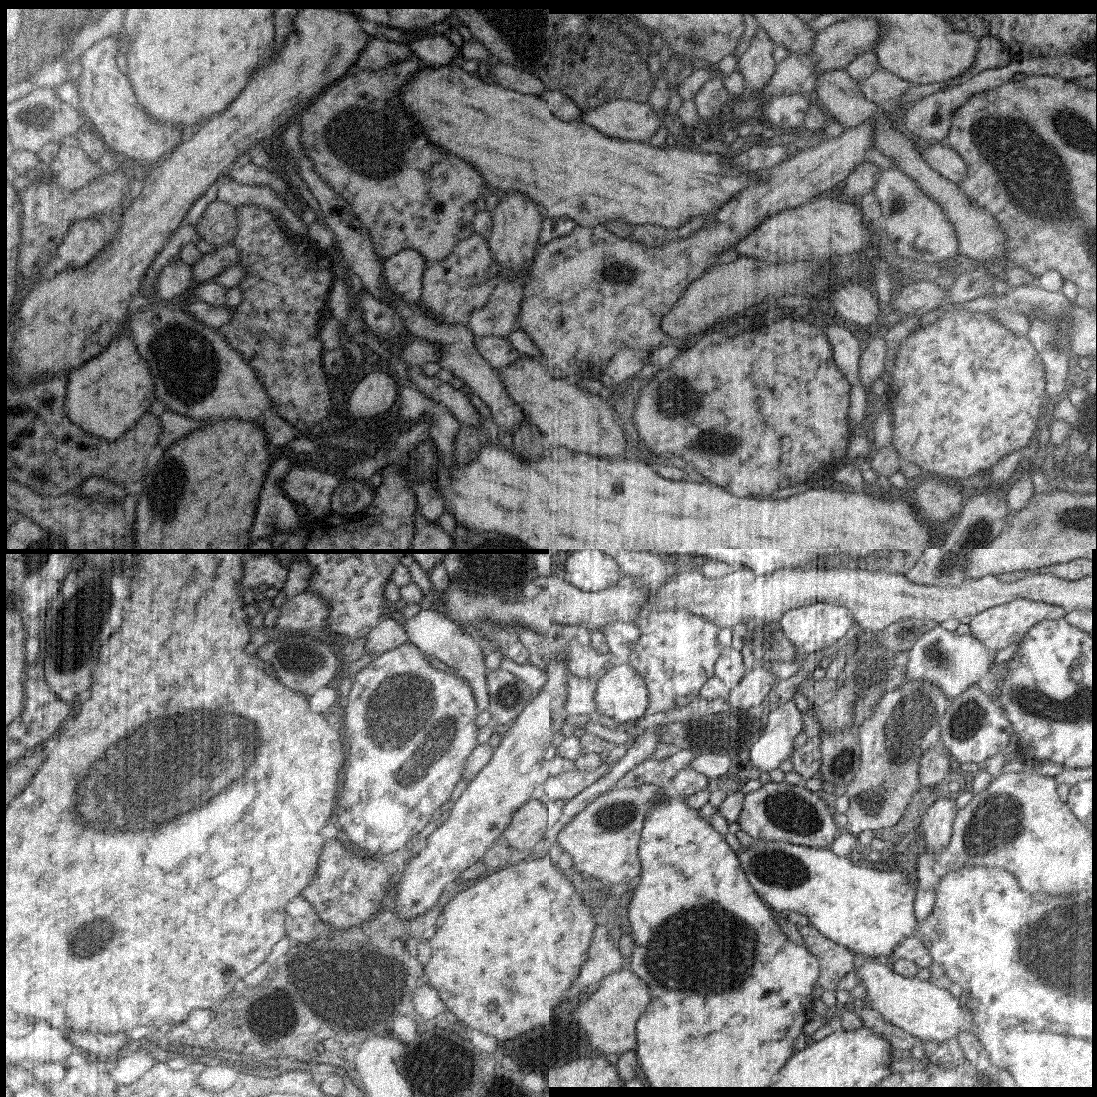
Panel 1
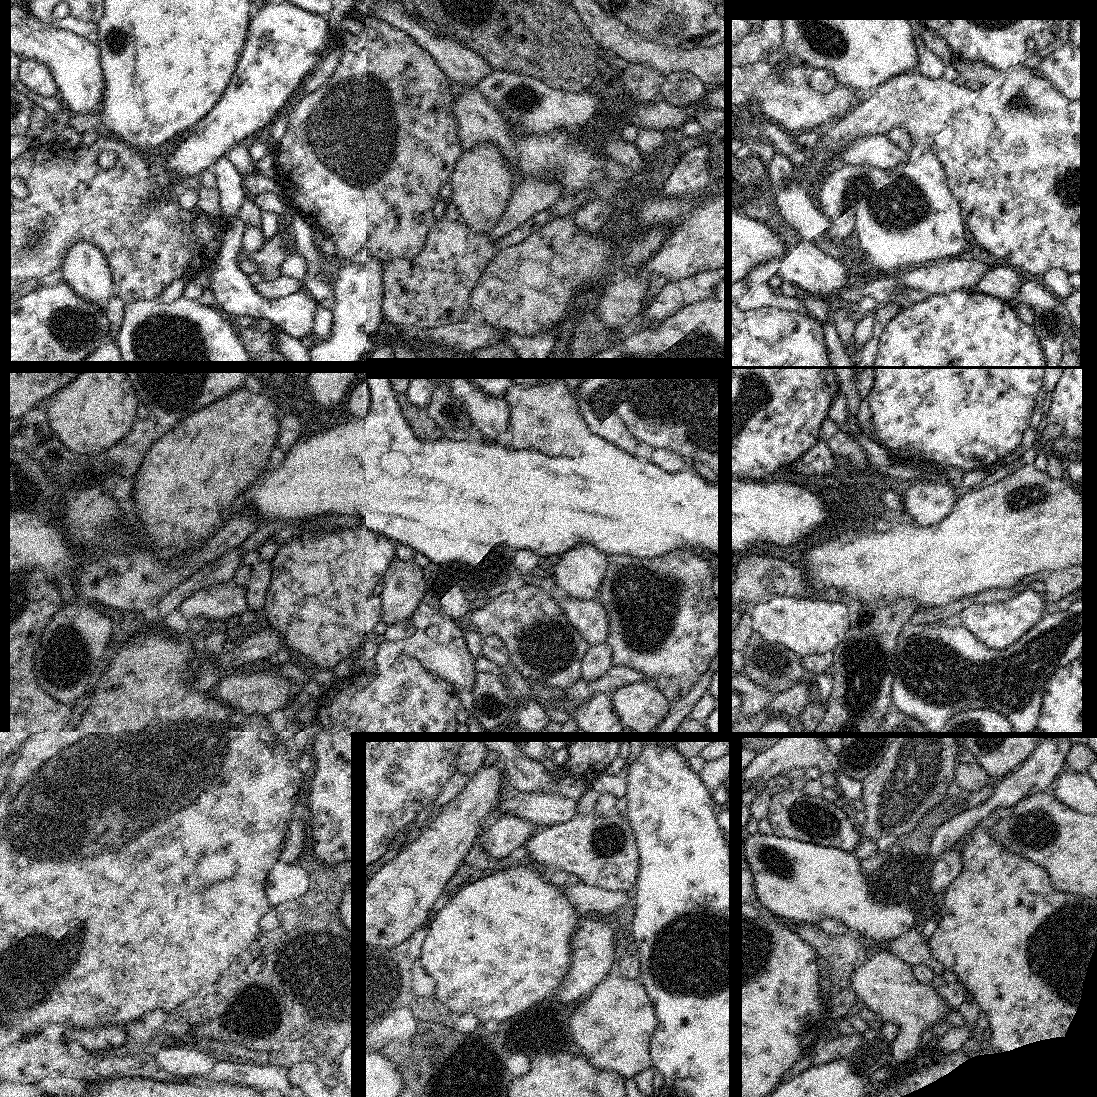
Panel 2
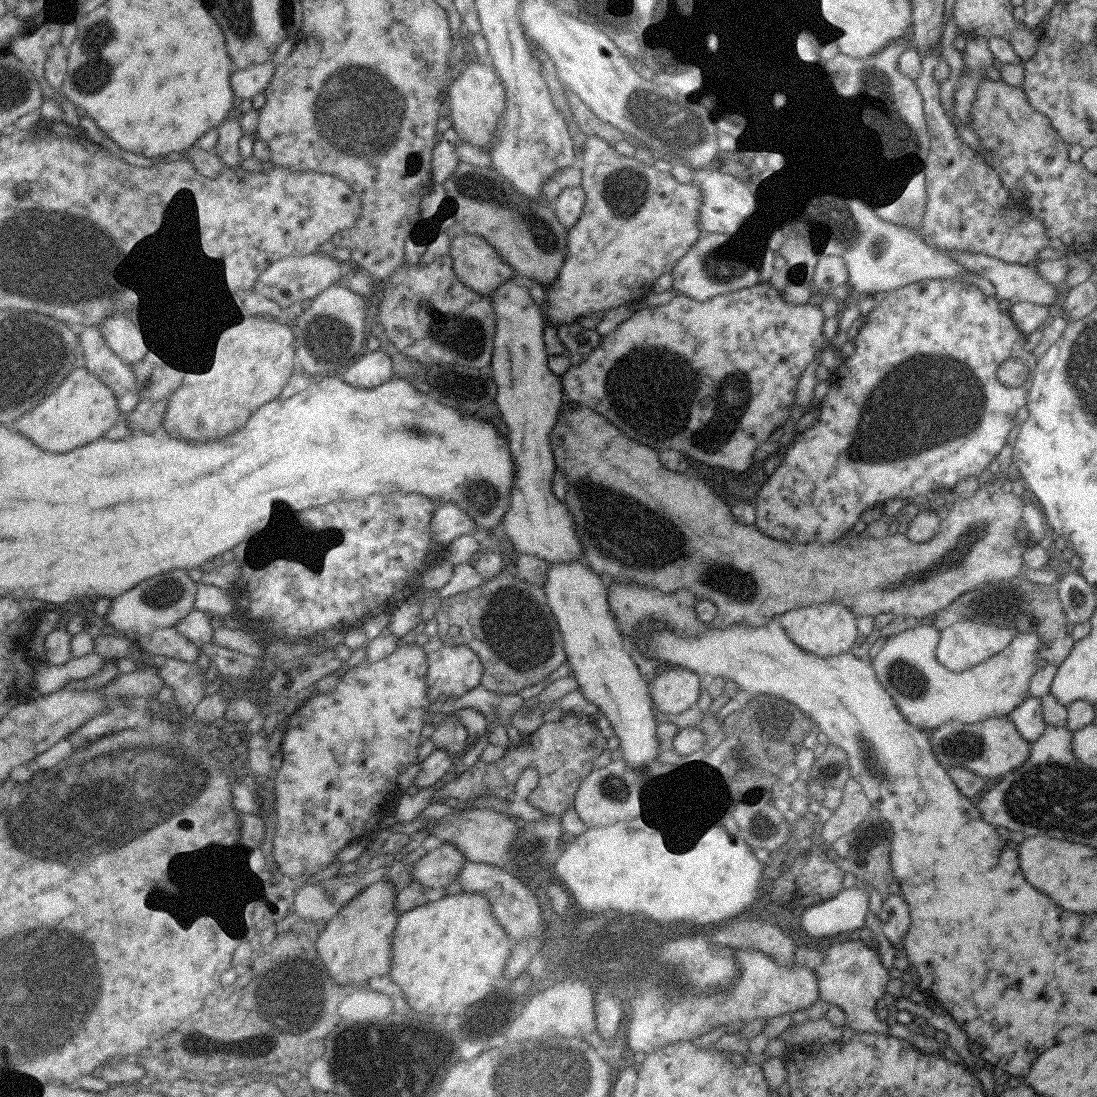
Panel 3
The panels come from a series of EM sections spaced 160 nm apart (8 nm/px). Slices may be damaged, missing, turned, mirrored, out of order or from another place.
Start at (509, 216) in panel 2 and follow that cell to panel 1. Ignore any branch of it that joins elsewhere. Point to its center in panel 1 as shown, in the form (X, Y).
(498, 318)

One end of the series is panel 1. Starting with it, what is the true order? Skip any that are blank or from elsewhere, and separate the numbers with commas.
1, 2, 3

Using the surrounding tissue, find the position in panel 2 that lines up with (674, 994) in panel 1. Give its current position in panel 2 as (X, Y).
(688, 1002)

